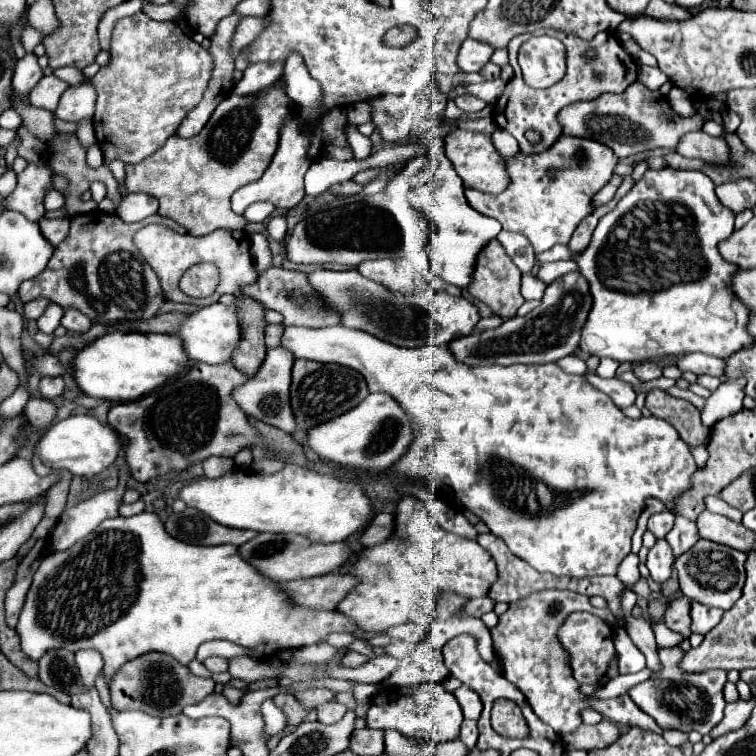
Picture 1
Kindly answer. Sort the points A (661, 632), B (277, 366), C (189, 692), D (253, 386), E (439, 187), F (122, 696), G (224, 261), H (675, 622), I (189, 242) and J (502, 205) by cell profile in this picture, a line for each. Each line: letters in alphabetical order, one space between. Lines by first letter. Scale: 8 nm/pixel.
A
B D
C F
E
G I
H
J

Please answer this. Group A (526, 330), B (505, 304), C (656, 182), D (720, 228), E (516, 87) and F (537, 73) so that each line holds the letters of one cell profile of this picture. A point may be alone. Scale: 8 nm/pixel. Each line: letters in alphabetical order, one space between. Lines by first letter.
A
B
C D
E
F

